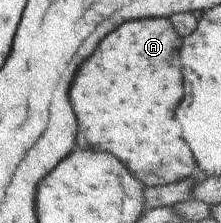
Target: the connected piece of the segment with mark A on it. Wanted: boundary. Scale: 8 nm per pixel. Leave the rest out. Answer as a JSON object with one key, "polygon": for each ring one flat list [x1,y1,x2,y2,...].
{"polygon":[[169,19,137,20,107,34,93,56,79,68,69,90,69,102,77,116,77,147,114,154,145,187,158,187,185,180,197,168,191,148,179,134,175,112,183,100,183,73,177,68,182,38]]}

